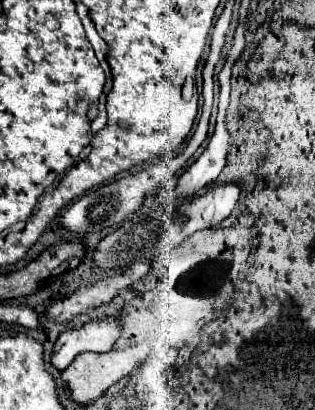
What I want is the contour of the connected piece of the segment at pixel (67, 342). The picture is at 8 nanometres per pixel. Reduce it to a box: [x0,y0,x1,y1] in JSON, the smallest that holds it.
[51,317,121,371]

